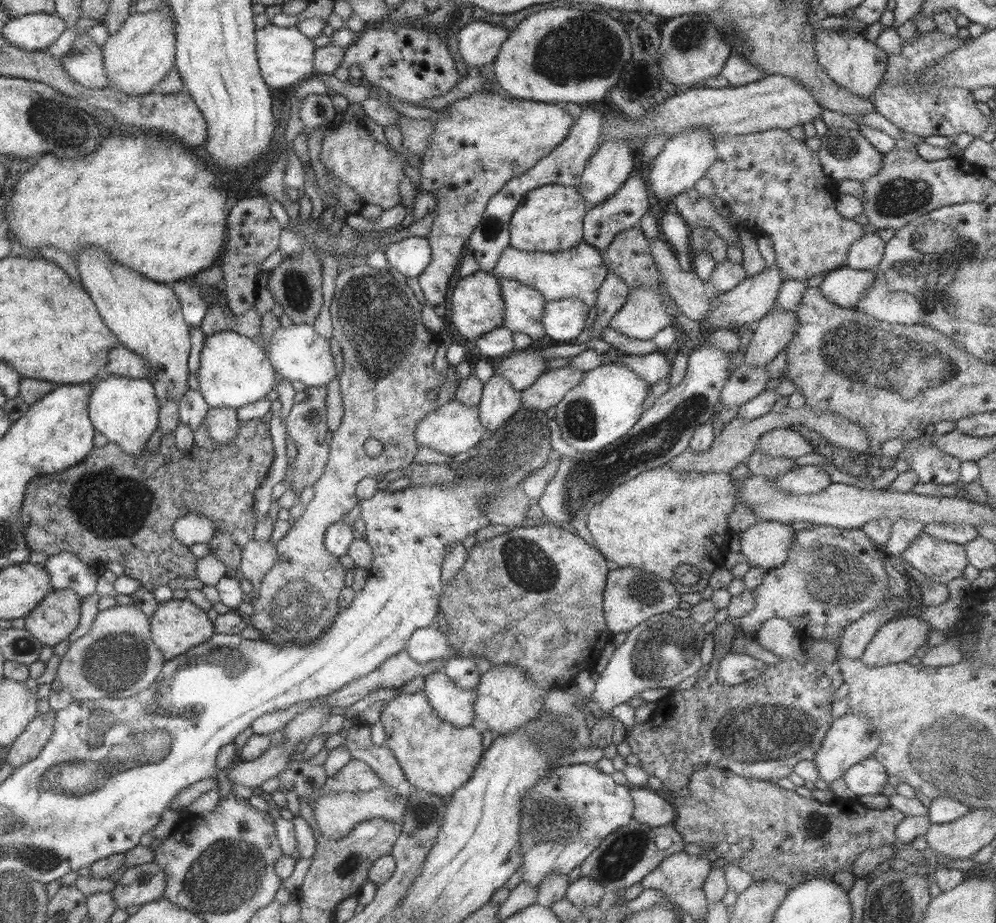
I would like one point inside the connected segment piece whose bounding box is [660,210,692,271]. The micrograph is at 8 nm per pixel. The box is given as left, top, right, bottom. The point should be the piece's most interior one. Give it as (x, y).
(674, 230)

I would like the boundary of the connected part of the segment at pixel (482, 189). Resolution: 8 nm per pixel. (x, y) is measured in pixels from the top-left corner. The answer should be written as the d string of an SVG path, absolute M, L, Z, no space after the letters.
M484 90L476 91L469 97L464 99L458 99L450 103L445 108L438 111L446 110L446 119L440 121L439 119L434 120L431 124L432 137L429 139L428 148L425 148L424 152L418 154L422 160L422 169L420 169L421 183L418 191L421 192L433 192L438 196L435 217L433 220L433 225L427 236L431 244L432 258L430 264L424 269L424 272L418 277L420 288L423 290L423 294L427 302L432 306L435 312L441 317L446 314L446 305L448 295L448 290L450 290L450 280L454 276L454 272L459 269L459 265L466 253L466 246L469 243L469 238L473 233L474 227L480 222L484 210L486 210L488 201L494 196L508 181L517 177L519 174L524 174L529 168L532 168L541 158L548 156L551 150L554 150L570 133L572 125L574 125L574 116L570 115L565 109L563 104L557 103L545 103L542 101L531 101L531 100L520 100L509 98L507 95L501 92L485 92Z

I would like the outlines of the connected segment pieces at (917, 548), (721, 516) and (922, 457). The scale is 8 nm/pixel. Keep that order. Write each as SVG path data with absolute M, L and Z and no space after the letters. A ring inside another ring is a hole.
M924 531L898 555L912 568L945 585L954 578L962 577L969 564L963 545L937 539Z
M663 465L645 470L612 492L600 504L592 507L586 524L592 533L595 546L610 561L613 567L638 567L669 580L679 594L702 592L709 586L711 574L725 566L729 552L728 538L733 533L728 527L728 516L737 502L737 489L728 473L676 472ZM681 564L696 566L701 572L699 581L692 586L678 582L674 572Z
M940 421L935 424L935 434L905 442L905 448L896 458L908 462L919 482L952 485L959 483L961 460L942 452L933 444L933 438L956 429L954 421Z

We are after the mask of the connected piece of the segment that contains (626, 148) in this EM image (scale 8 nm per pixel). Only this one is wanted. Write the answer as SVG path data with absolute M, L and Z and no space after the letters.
M608 139L597 148L585 166L578 188L588 209L606 200L622 186L634 168L635 155L631 146L622 139Z

